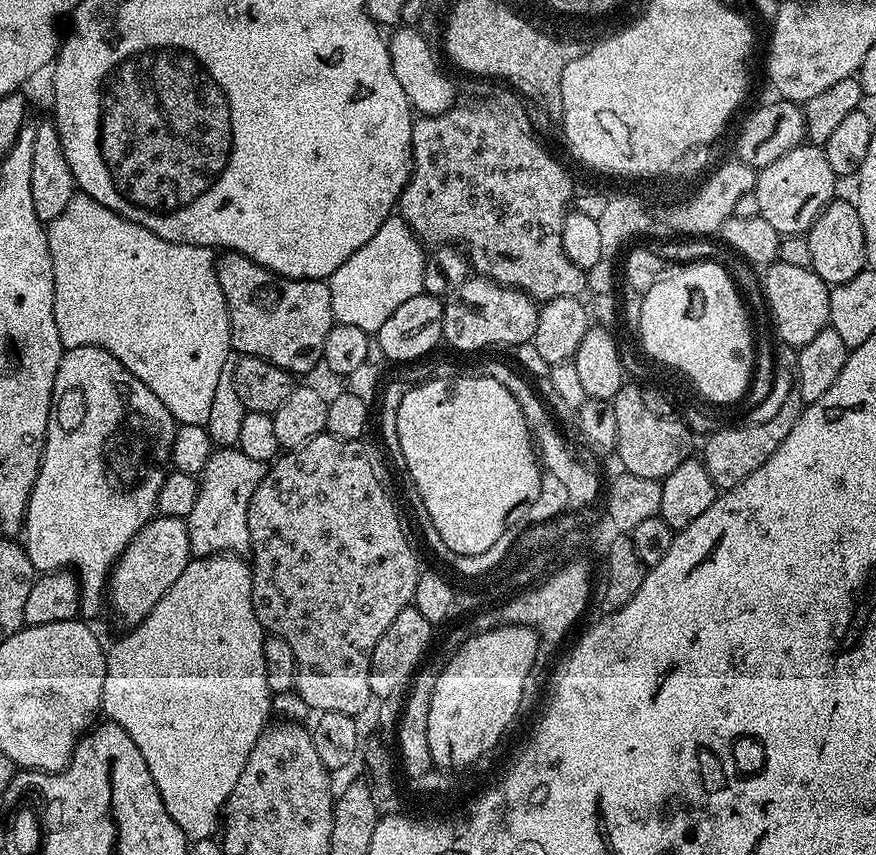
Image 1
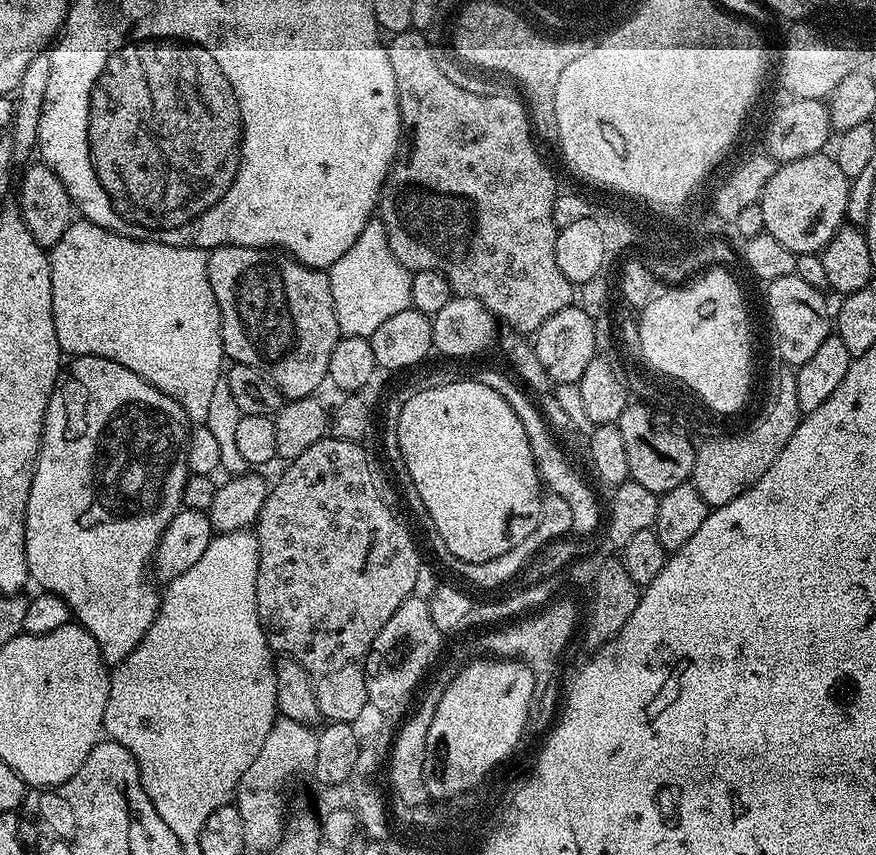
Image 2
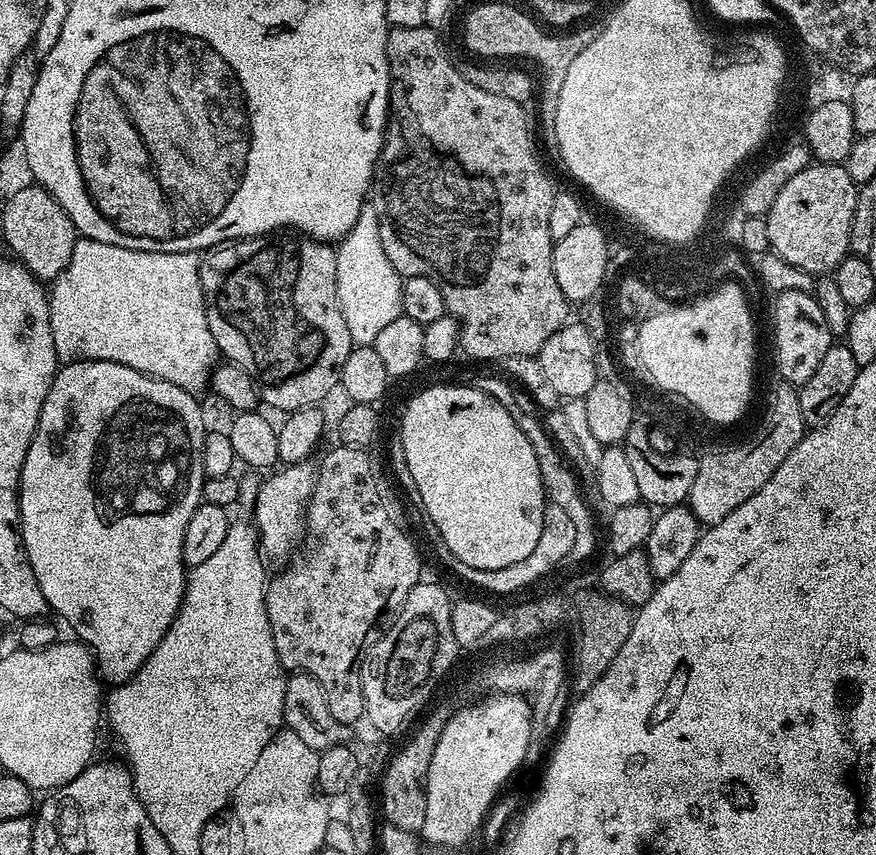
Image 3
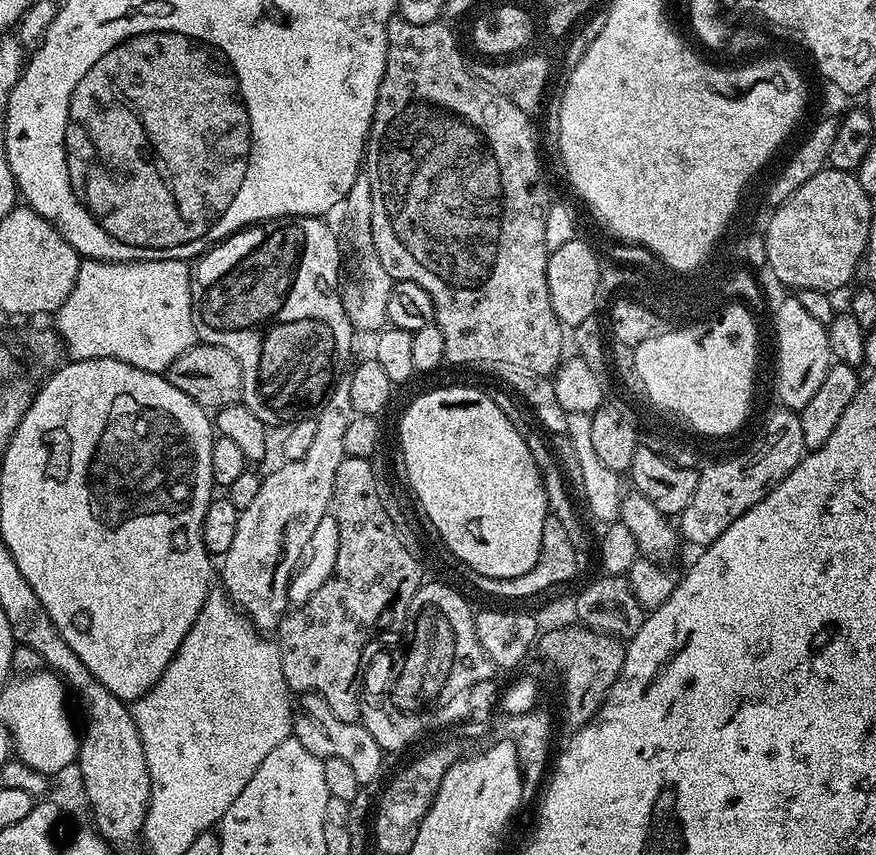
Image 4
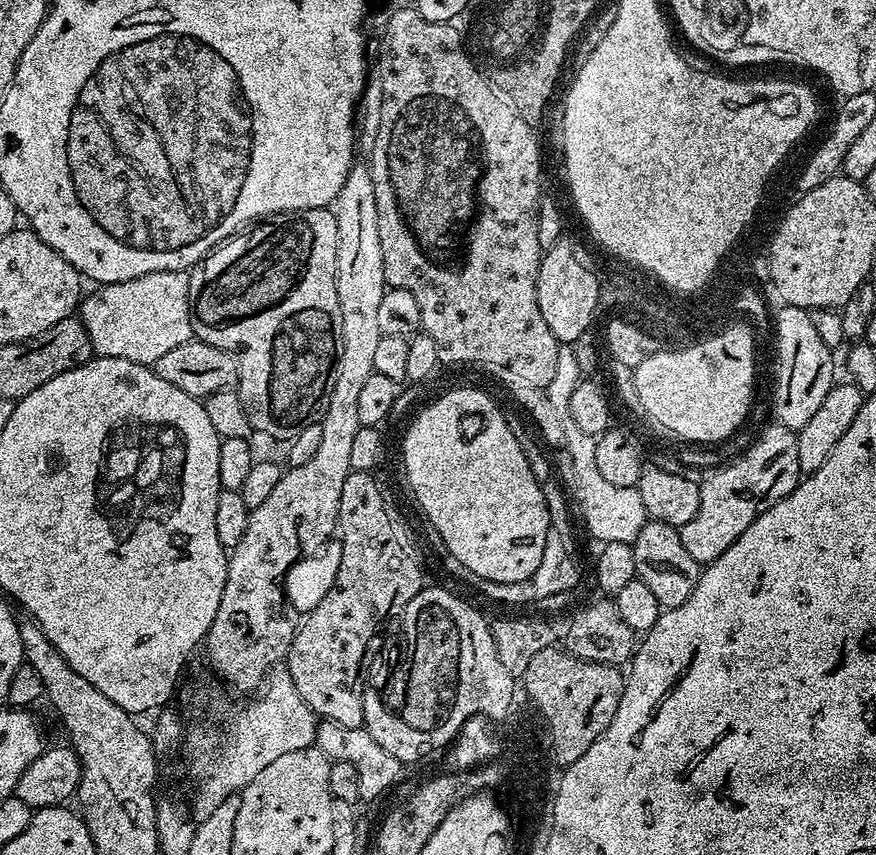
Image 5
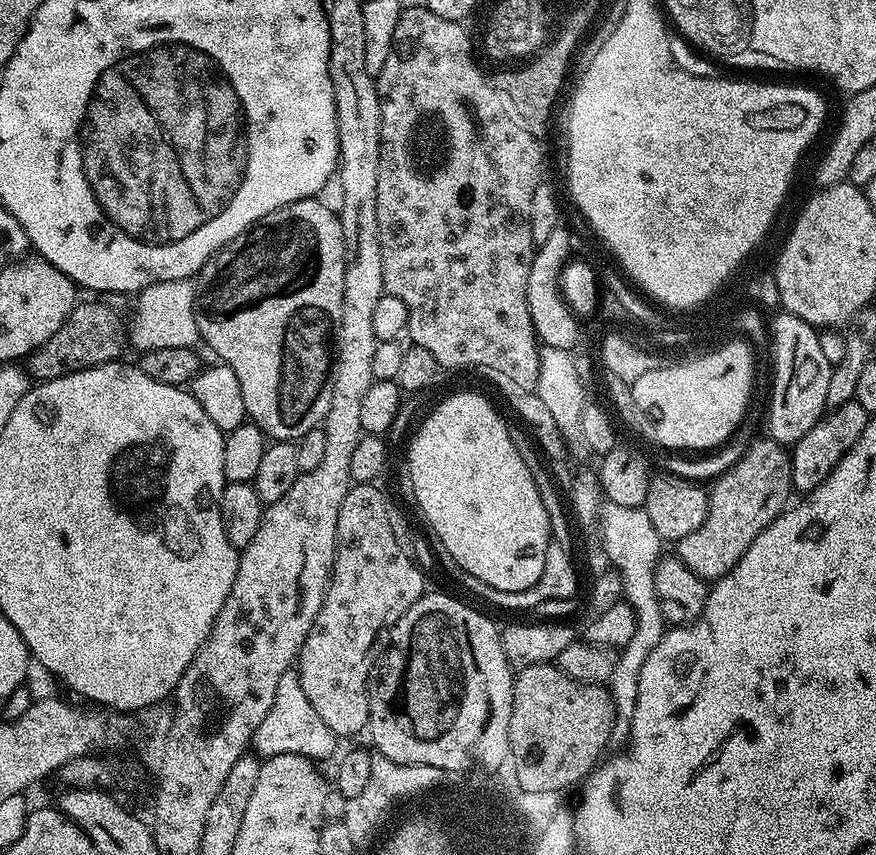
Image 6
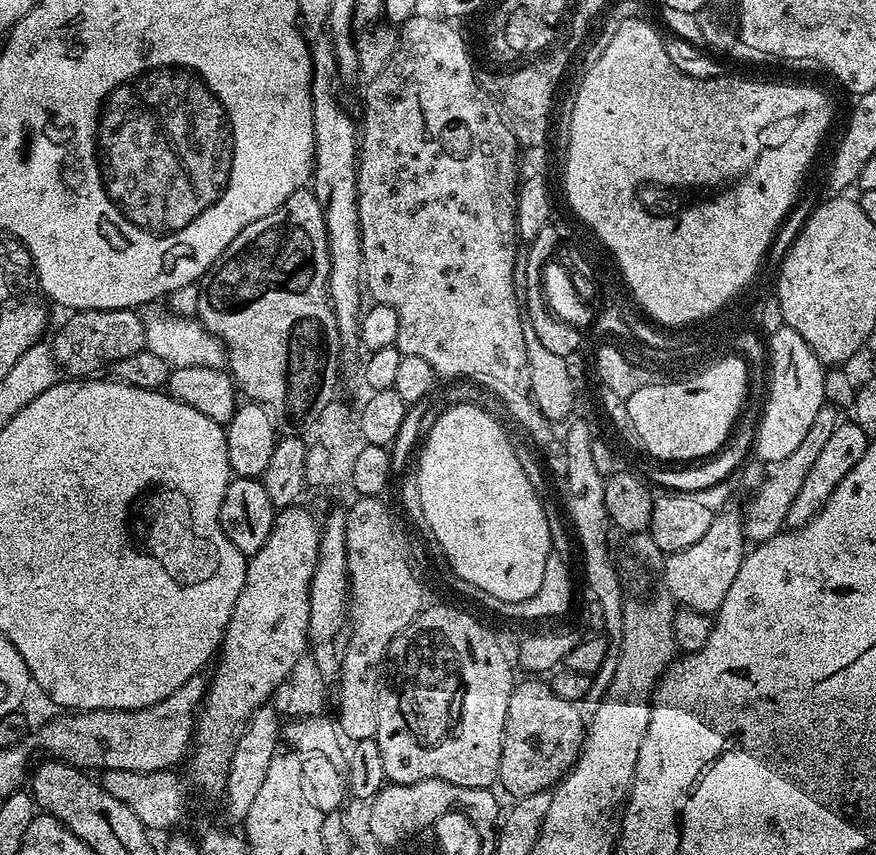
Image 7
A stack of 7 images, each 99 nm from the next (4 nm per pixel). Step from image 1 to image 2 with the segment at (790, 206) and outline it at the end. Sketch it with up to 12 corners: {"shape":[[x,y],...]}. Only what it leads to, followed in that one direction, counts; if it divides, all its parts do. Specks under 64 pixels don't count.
{"shape":[[828,154],[783,161],[758,201],[797,256],[845,223],[850,177]]}

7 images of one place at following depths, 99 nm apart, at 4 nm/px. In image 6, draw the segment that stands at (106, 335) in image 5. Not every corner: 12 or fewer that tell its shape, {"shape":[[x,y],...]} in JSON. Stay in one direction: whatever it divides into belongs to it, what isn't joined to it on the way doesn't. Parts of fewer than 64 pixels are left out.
{"shape":[[158,282],[135,297],[137,353],[196,348],[196,286]]}

